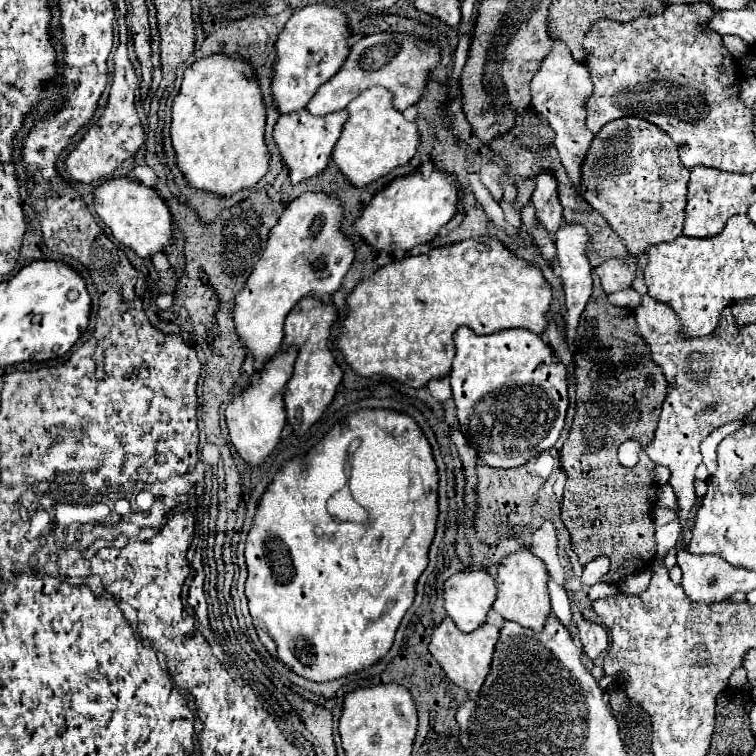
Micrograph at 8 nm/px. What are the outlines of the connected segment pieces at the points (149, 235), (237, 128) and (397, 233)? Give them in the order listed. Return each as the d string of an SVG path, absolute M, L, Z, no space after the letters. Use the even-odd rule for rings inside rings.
M117 177L101 183L95 189L95 211L101 221L111 229L113 239L133 249L143 259L151 259L173 241L171 213L165 201L157 195L155 189L149 189L129 177Z
M209 55L185 69L181 91L173 101L171 139L179 169L195 189L213 191L217 195L233 195L245 187L253 187L269 169L269 149L265 145L265 101L253 67L229 55Z
M433 171L431 179L425 179L421 173L403 175L393 179L381 193L377 193L371 203L363 209L361 217L355 221L355 231L365 237L365 241L375 251L407 253L415 245L431 241L437 231L457 215L459 211L459 187L445 171Z

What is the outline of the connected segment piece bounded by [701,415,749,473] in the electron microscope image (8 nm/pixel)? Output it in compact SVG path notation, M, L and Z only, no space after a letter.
M749 415L741 417L741 419L735 419L735 421L729 421L721 427L717 427L711 435L707 435L707 439L701 443L701 455L703 455L703 463L707 465L709 473L713 473L717 469L717 445L731 433L735 433L741 425L745 425L749 421Z

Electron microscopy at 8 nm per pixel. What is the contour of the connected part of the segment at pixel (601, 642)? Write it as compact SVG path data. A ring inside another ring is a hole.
M579 619L577 631L579 631L579 639L583 643L583 651L589 659L599 657L607 649L607 629L603 625L591 623L587 619Z

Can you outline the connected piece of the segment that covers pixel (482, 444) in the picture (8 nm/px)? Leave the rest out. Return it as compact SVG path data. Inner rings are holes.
M461 327L455 331L453 335L453 341L455 341L455 359L453 359L453 369L451 369L451 387L453 387L453 399L455 399L455 405L457 405L457 417L459 417L459 423L461 427L465 429L467 427L467 435L465 439L469 441L471 447L475 447L477 455L491 467L497 467L497 469L513 469L513 467L521 467L525 465L529 459L537 457L539 453L551 449L561 431L563 431L563 425L565 425L565 415L567 415L567 407L569 407L569 393L567 393L567 369L565 365L557 359L557 355L553 353L553 349L543 343L543 339L537 335L537 333L531 333L531 331L525 331L525 329L505 329L505 331L499 331L499 333L493 333L493 335L475 335L473 329L469 327Z

